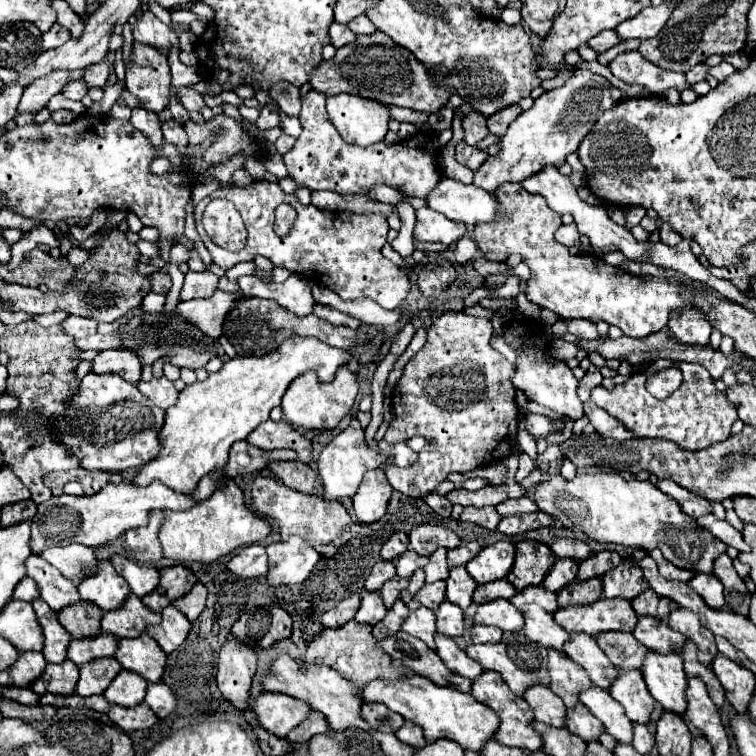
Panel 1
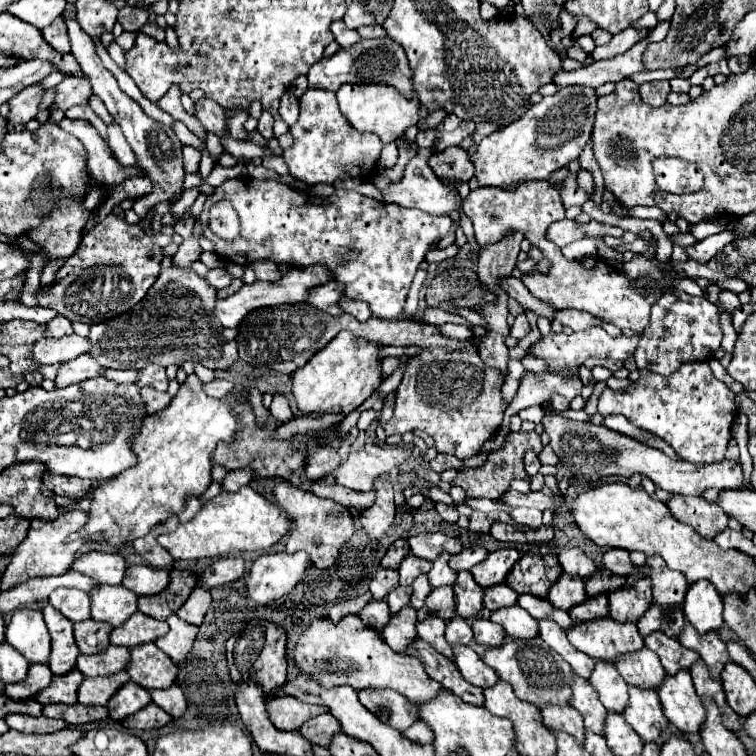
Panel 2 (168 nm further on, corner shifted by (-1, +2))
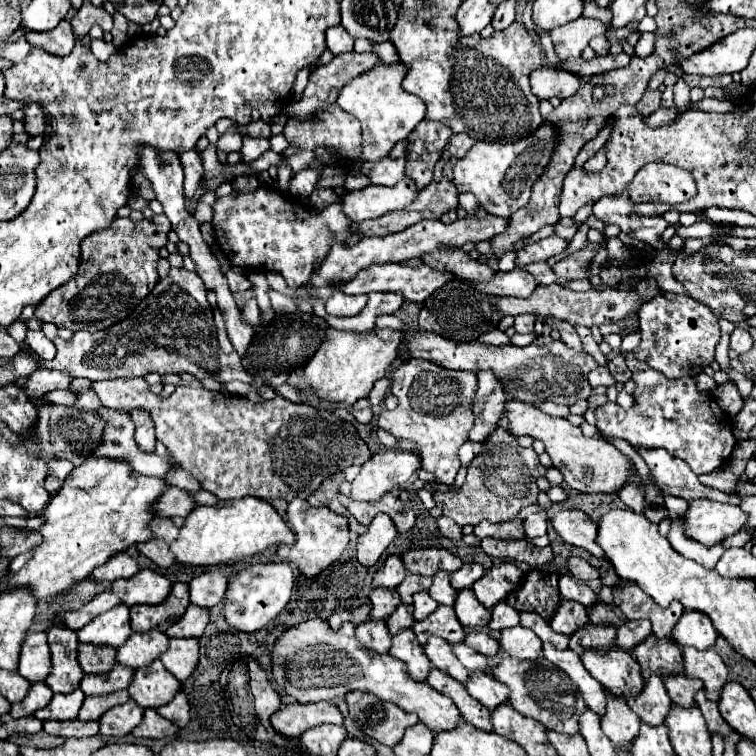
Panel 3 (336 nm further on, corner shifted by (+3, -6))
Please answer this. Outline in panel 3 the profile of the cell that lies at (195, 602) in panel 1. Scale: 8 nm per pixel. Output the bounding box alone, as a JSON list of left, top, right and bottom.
[167,605,209,637]

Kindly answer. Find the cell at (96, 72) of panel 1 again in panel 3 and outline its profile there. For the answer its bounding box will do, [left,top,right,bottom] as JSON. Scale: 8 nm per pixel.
[25,103,47,137]

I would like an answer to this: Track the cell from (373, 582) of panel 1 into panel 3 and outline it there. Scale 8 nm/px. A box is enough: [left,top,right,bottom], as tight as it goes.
[371,589,401,619]

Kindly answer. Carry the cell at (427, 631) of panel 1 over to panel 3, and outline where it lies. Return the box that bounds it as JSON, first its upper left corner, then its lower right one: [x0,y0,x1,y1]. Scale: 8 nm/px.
[423,637,467,683]

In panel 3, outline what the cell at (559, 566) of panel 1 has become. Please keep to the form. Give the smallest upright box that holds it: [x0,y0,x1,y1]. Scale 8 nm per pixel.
[551,601,589,635]

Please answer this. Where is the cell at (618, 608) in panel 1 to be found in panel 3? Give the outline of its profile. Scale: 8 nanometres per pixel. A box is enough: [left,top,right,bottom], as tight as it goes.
[579,649,643,695]

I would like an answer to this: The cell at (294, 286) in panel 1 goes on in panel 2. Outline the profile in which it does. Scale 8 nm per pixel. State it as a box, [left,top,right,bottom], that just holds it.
[307,281,345,315]

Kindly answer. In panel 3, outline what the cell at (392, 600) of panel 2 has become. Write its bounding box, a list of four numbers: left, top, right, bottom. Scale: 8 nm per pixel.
[387,605,413,635]

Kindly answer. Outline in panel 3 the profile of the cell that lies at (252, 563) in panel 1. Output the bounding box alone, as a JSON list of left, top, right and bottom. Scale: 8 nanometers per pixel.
[189,571,227,607]

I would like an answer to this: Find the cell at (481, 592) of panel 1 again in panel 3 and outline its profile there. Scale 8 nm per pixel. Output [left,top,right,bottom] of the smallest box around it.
[489,601,519,631]

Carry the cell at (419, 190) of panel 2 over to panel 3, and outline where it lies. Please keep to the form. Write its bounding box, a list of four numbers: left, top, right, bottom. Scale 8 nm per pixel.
[343,177,419,221]

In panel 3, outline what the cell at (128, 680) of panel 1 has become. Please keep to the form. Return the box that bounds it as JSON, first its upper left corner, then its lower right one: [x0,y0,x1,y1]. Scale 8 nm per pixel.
[101,701,143,737]

